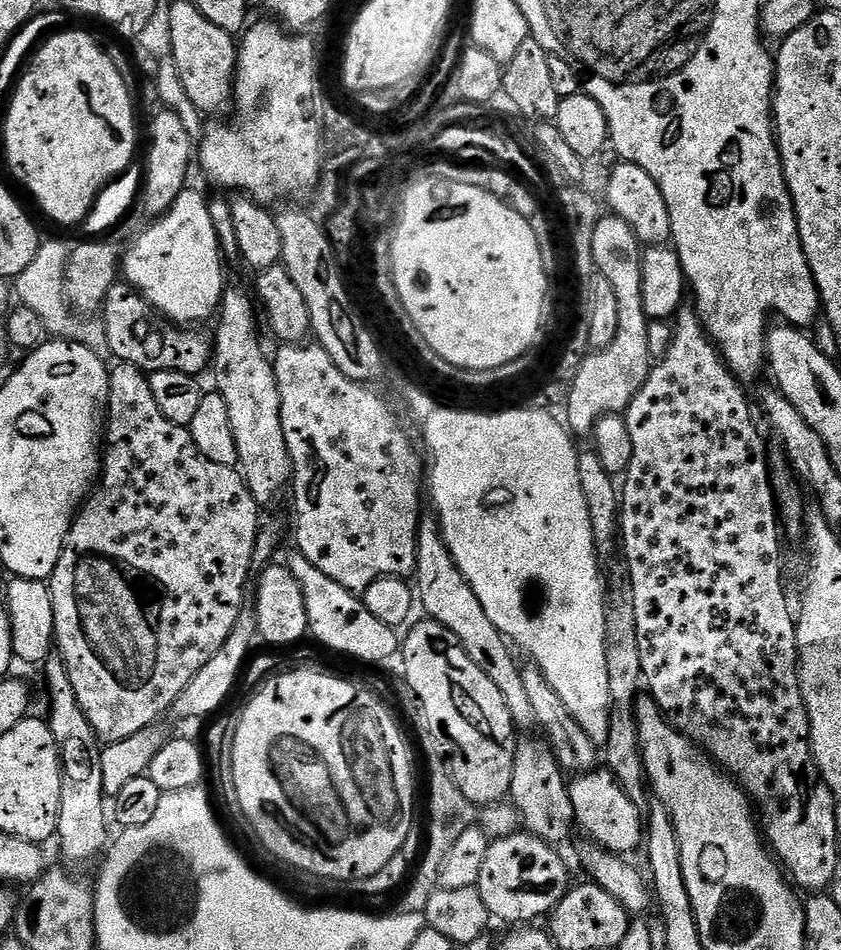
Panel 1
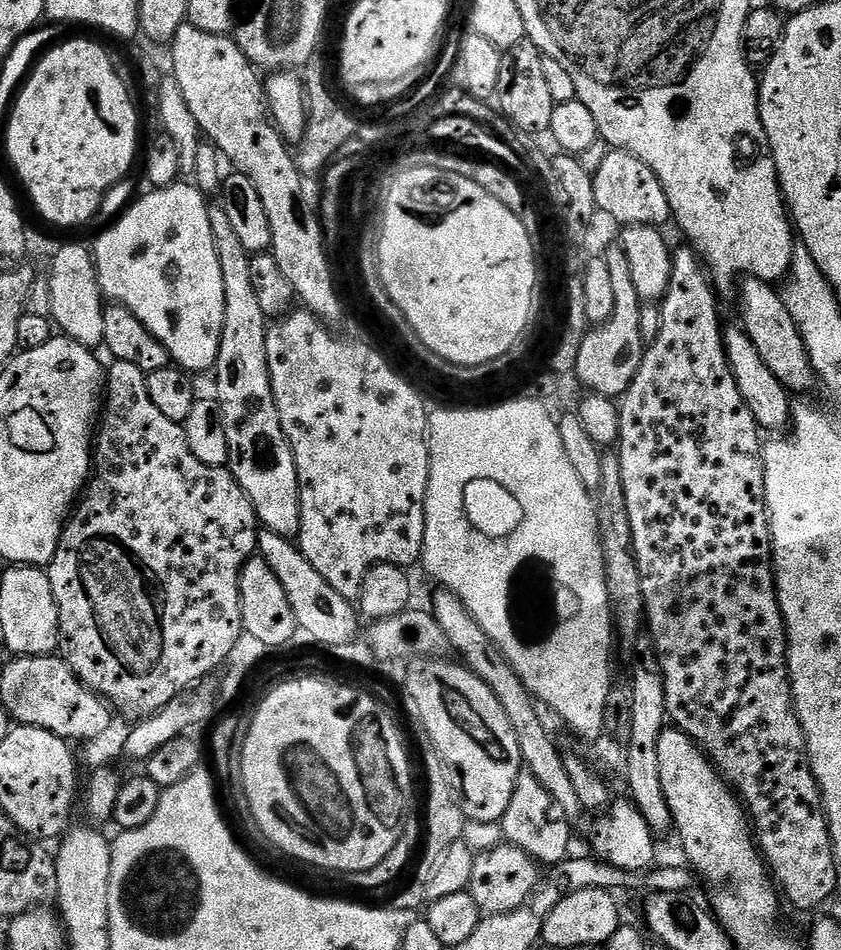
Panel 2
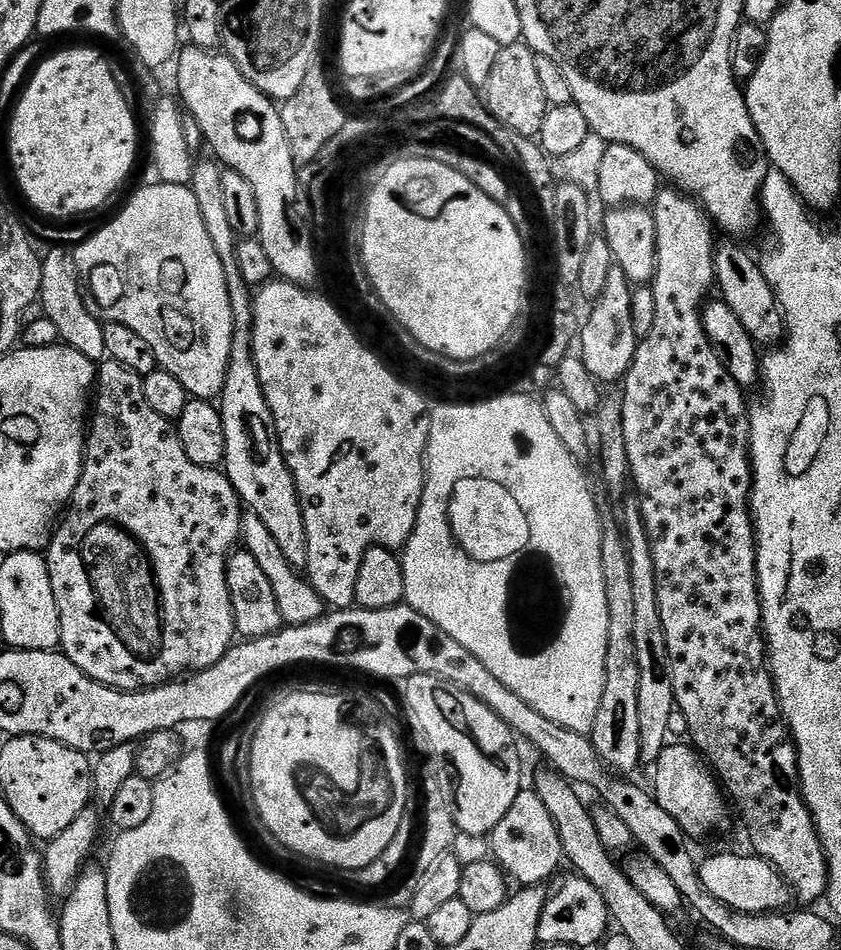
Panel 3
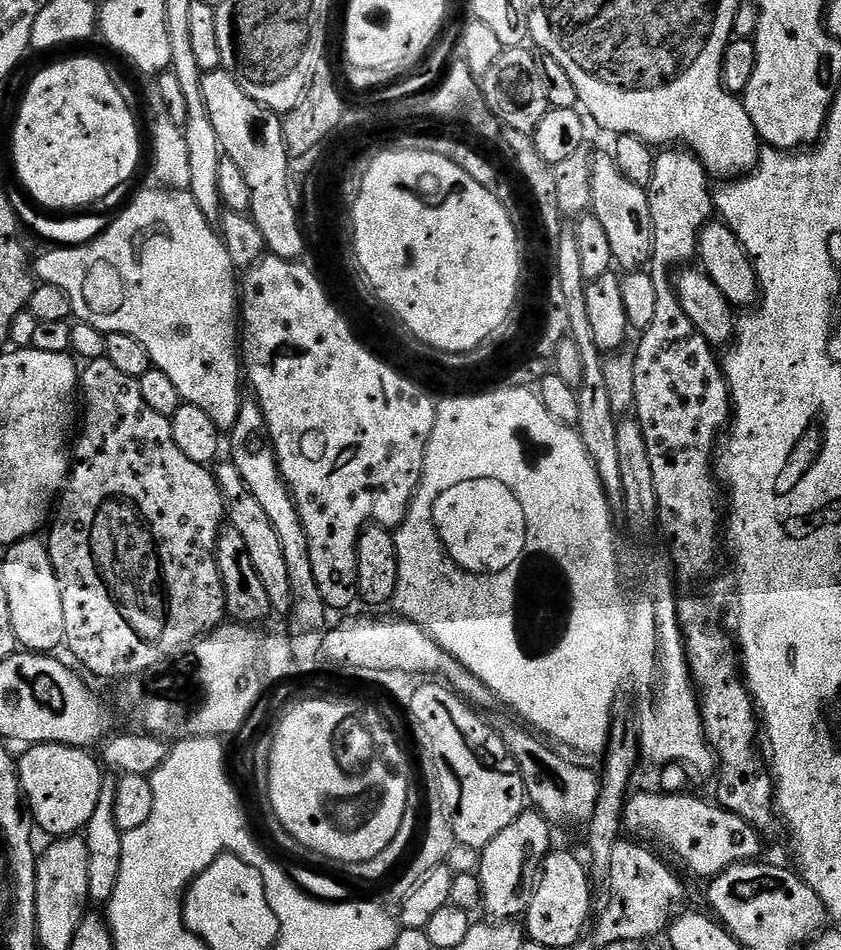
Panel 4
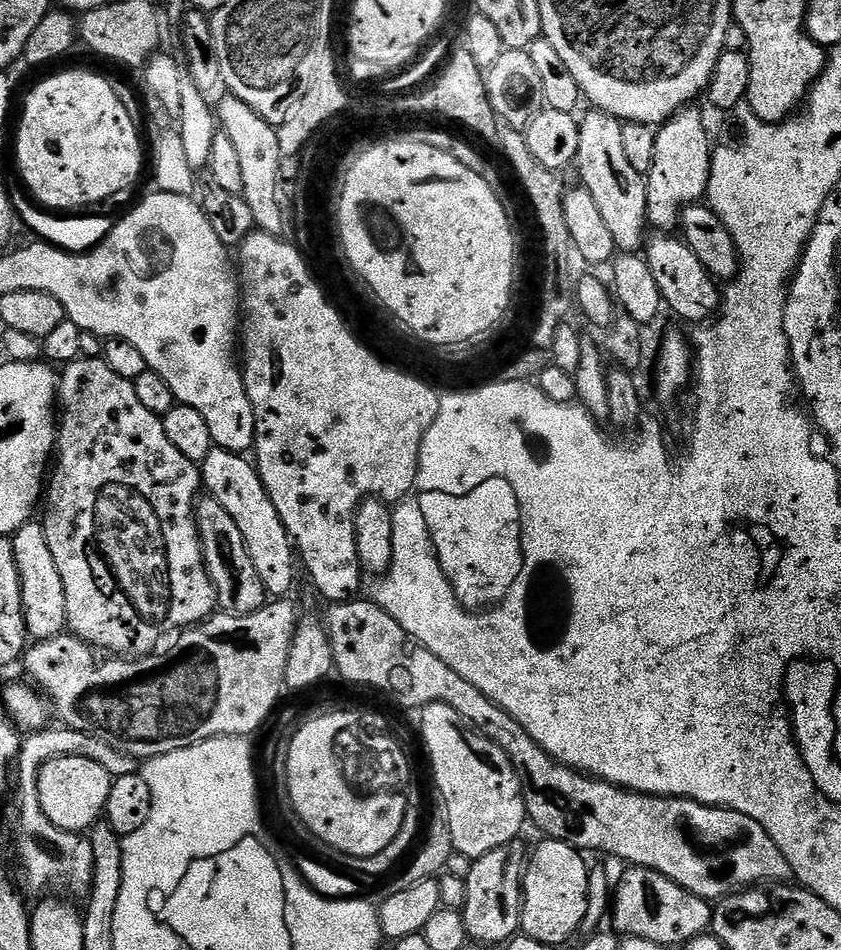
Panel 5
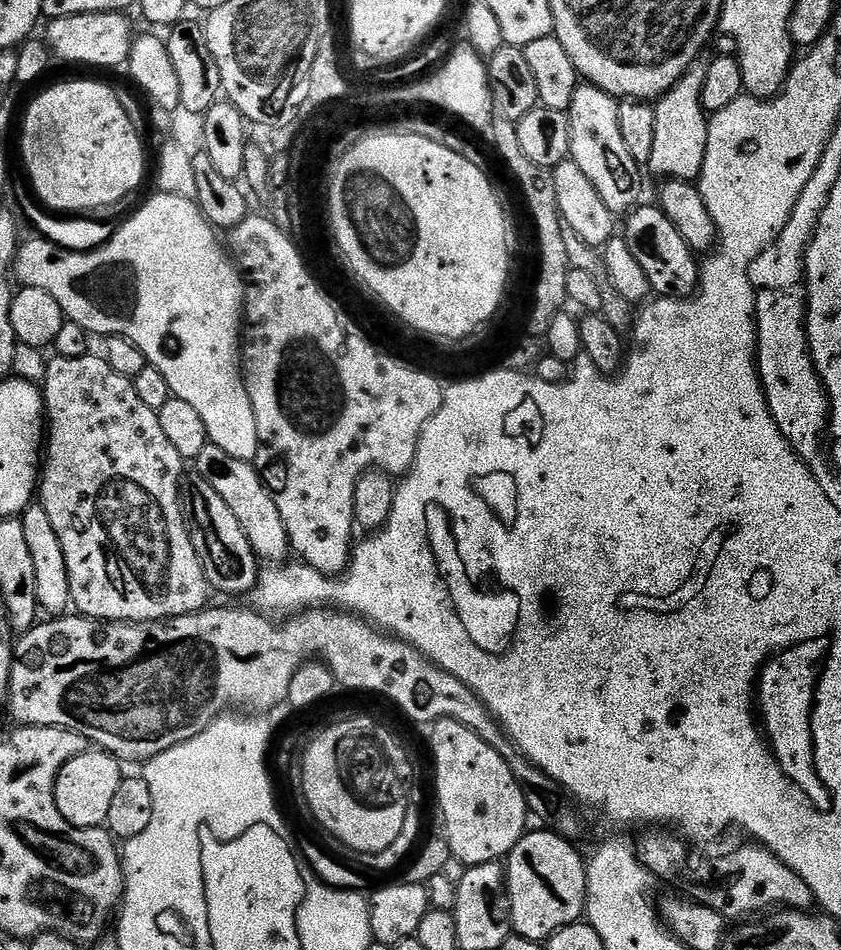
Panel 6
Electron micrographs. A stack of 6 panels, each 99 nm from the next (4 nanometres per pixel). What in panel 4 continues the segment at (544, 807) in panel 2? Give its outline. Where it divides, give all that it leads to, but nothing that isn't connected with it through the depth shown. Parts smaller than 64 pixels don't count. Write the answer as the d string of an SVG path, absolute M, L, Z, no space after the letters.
M526 810L494 842L490 842L480 852L480 889L482 908L488 911L493 921L520 918L527 913L528 901L532 898L534 881L544 867L544 859L553 851L552 832L547 820L535 810Z

